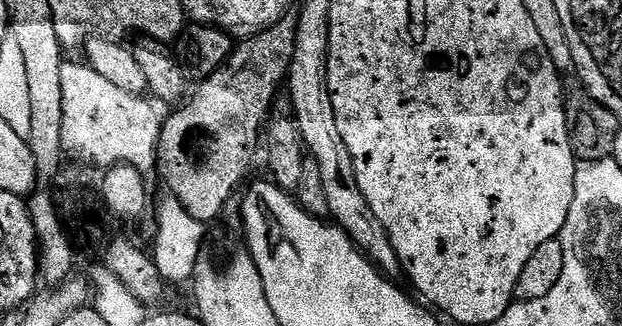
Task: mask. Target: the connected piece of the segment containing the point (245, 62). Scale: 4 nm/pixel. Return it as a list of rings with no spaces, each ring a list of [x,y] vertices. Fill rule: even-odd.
[[[286,16],[263,32],[238,41],[228,60],[210,78],[202,78],[196,83],[197,91],[194,92],[193,99],[191,94],[188,101],[177,108],[182,110],[175,111],[170,118],[166,117],[162,121],[155,174],[165,181],[165,186],[169,189],[166,191],[180,200],[182,208],[195,220],[206,224],[217,222],[222,217],[228,198],[239,190],[239,184],[249,170],[249,153],[257,142],[257,125],[266,121],[278,97],[277,89],[286,85],[295,56],[296,39],[296,17]]]

